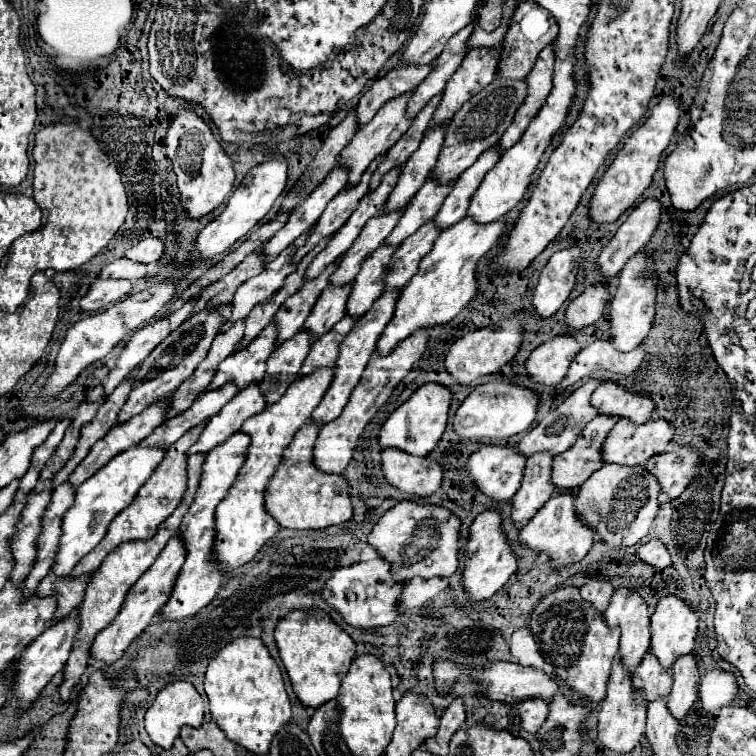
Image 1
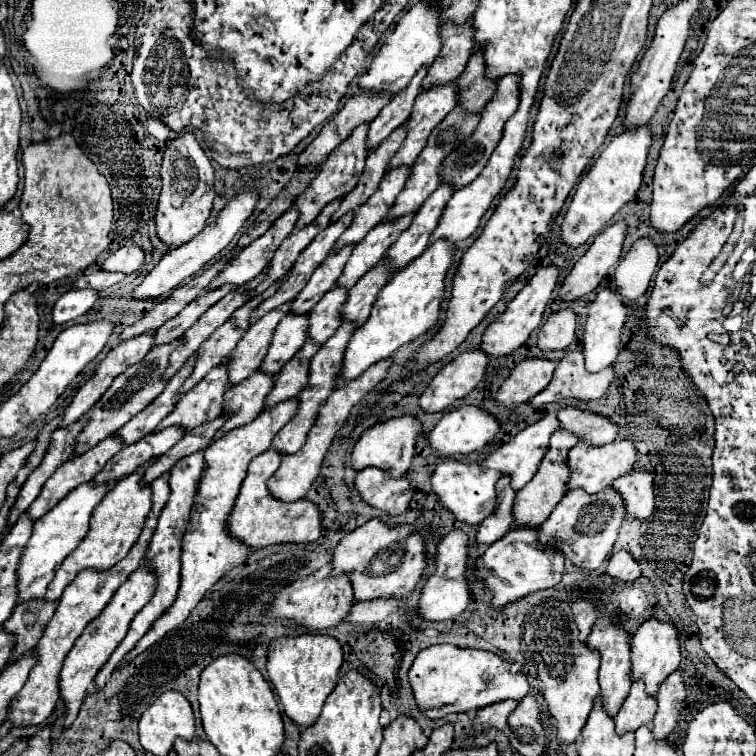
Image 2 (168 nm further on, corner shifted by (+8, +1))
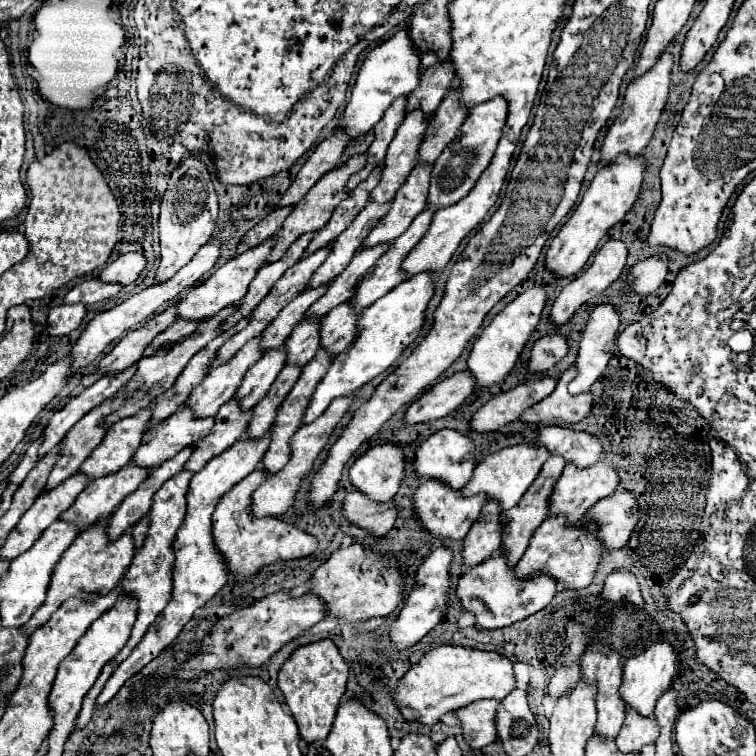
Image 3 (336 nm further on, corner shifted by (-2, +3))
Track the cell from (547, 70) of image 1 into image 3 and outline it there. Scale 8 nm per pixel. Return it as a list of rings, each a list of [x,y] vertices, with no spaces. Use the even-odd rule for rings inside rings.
[[[496,96],[496,98],[482,102],[470,110],[456,140],[450,142],[448,148],[440,154],[440,158],[434,162],[430,194],[428,194],[428,204],[434,210],[462,200],[474,188],[480,174],[488,168],[488,164],[496,152],[498,140],[502,136],[502,128],[506,124],[506,112],[508,112],[508,104],[506,104],[504,96]]]

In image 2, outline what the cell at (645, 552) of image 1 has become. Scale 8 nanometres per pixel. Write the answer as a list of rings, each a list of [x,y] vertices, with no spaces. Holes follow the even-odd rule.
[[[614,552],[608,560],[606,574],[622,582],[632,582],[640,576],[640,566],[628,552]]]

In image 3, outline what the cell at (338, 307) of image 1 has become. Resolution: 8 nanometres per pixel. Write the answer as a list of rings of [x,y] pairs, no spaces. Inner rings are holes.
[[[282,348],[268,350],[244,376],[240,388],[236,390],[238,400],[242,400],[242,408],[254,408],[270,390],[276,376],[286,364],[286,356],[282,356]]]

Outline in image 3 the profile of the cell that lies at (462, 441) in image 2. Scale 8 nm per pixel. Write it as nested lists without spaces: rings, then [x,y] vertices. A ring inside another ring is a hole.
[[[444,428],[440,432],[434,432],[428,440],[424,440],[420,444],[420,448],[416,450],[414,470],[418,476],[438,478],[438,480],[450,484],[452,488],[464,488],[476,468],[476,460],[474,460],[476,448],[474,446],[476,444],[468,434],[460,434],[454,428]]]

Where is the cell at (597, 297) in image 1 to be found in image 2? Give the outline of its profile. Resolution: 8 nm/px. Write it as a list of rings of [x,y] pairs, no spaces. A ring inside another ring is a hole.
[[[570,308],[560,310],[558,314],[550,314],[544,326],[538,332],[538,348],[542,352],[566,350],[574,342],[576,330],[576,314]]]

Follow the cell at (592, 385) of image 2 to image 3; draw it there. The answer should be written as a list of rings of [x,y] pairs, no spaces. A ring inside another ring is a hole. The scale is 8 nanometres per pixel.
[[[570,366],[558,380],[556,384],[556,390],[544,398],[542,402],[530,406],[526,412],[522,412],[520,420],[524,422],[548,422],[552,418],[560,418],[556,422],[560,424],[572,424],[572,422],[578,422],[582,420],[584,416],[590,414],[592,406],[594,406],[594,396],[592,392],[582,392],[578,396],[570,396],[568,392],[568,384],[570,380],[574,380],[578,368]]]

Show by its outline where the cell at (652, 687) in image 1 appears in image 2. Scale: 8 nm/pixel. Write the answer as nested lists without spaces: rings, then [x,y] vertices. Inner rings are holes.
[[[634,682],[628,698],[624,700],[620,712],[614,718],[616,734],[636,732],[640,726],[650,724],[654,712],[656,712],[656,698],[648,698],[648,694],[644,694],[644,684]]]

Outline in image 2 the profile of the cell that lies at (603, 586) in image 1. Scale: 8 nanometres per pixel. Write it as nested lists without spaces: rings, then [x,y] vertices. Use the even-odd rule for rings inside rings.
[[[578,600],[572,604],[572,614],[574,614],[574,622],[580,630],[580,642],[584,642],[596,622],[596,606],[592,602]]]

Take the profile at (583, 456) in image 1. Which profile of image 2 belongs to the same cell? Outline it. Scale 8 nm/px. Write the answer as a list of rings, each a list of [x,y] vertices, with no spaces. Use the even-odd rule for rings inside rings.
[[[556,430],[552,434],[548,452],[542,458],[542,462],[538,466],[538,472],[534,474],[534,478],[522,490],[516,492],[516,500],[514,500],[514,506],[512,506],[512,516],[514,516],[514,526],[516,528],[522,528],[522,526],[536,528],[536,526],[540,526],[550,516],[550,512],[560,502],[560,498],[568,492],[568,490],[564,490],[564,482],[568,482],[566,458],[568,458],[568,450],[574,444],[576,444],[576,438],[572,438],[572,434],[564,434],[564,430]]]

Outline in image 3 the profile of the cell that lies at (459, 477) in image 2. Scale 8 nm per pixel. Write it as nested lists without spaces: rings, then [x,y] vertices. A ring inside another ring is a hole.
[[[426,480],[420,484],[420,488],[414,492],[414,506],[420,522],[438,538],[452,538],[452,540],[464,540],[466,532],[470,530],[470,524],[478,520],[482,506],[486,504],[486,496],[474,494],[474,496],[462,496],[462,490],[448,488],[448,484],[442,484],[442,480]]]

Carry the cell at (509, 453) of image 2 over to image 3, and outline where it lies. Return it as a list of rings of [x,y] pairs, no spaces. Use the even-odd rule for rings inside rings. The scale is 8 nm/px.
[[[524,442],[524,444],[516,444],[510,448],[502,448],[494,454],[488,454],[474,470],[474,476],[470,478],[470,484],[466,484],[466,488],[462,490],[464,496],[472,496],[476,492],[486,492],[490,498],[500,500],[502,510],[510,510],[514,504],[518,504],[518,500],[526,494],[528,486],[536,480],[542,464],[546,462],[548,452],[546,448],[538,448],[538,444],[534,442]]]

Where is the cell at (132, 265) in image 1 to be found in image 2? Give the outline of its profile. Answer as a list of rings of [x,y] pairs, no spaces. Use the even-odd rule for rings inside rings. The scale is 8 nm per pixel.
[[[98,270],[98,272],[92,272],[92,274],[86,276],[86,284],[88,284],[88,288],[92,288],[96,292],[102,292],[102,290],[122,282],[124,278],[126,278],[124,274],[106,274],[106,272]]]

